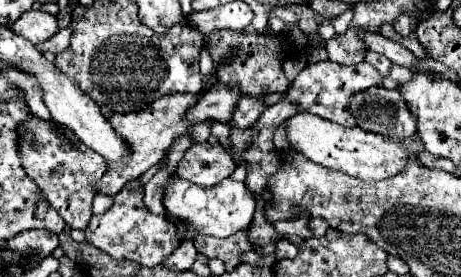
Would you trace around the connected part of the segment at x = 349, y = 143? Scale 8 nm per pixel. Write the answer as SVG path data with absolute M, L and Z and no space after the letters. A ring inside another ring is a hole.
M309 112L295 114L285 120L285 136L293 150L301 152L311 162L329 168L345 172L353 178L359 178L363 182L371 180L385 180L393 174L399 174L407 162L409 154L419 154L423 150L421 140L417 136L407 140L395 140L395 138L383 138L379 134L365 132L361 128L343 128L335 122L329 122L325 118L313 116Z

